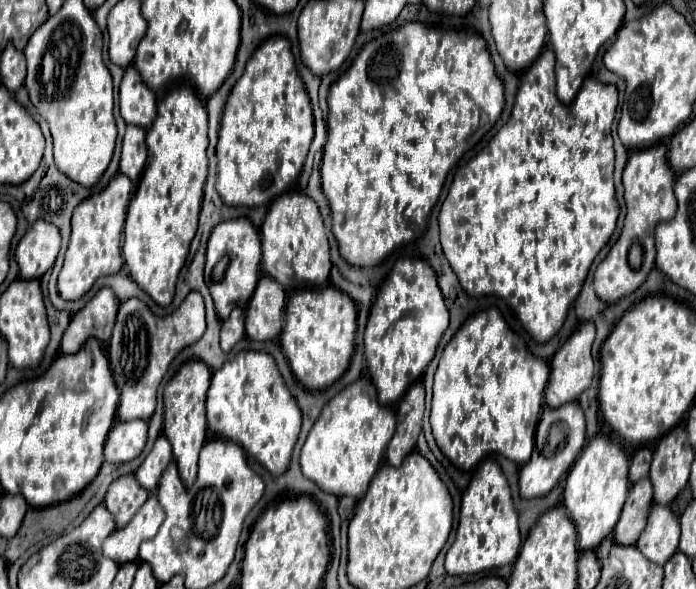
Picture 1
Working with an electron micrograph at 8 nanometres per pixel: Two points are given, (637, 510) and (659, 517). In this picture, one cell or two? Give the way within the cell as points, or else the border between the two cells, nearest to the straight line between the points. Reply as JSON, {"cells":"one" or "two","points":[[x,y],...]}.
{"cells":"two","points":[[636,546],[638,544],[639,538],[641,537],[641,534],[644,532],[644,529],[646,528],[648,517],[653,504]]}

